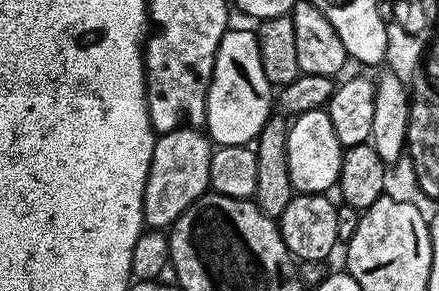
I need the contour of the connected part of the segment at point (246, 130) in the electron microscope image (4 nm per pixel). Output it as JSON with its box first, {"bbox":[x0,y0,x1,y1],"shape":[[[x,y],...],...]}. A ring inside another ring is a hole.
{"bbox":[205,28,273,145],"shape":[[[239,28],[228,30],[219,43],[211,85],[207,91],[205,132],[216,145],[250,145],[273,115],[273,85],[265,78],[255,32]]]}

